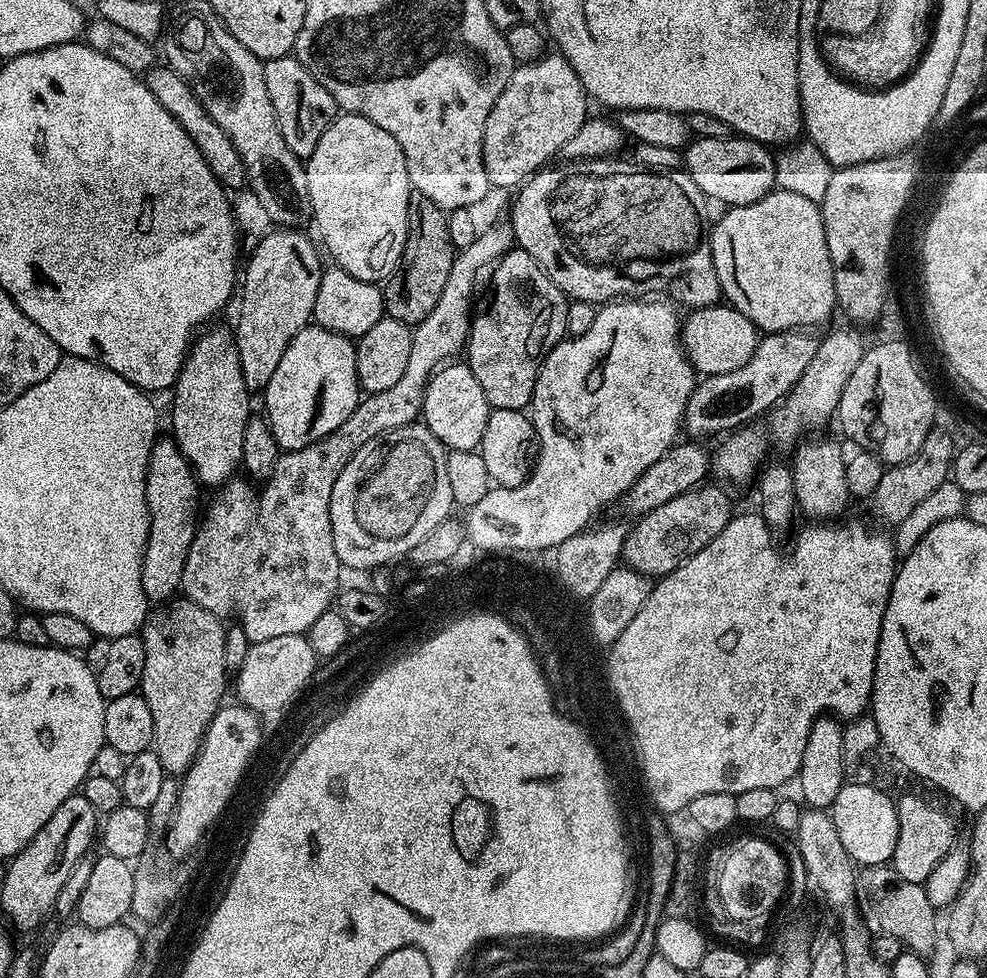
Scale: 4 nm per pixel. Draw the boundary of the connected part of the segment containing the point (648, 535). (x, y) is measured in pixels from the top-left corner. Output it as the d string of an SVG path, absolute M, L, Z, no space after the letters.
M705 482L698 488L691 488L688 492L683 492L678 498L670 498L670 502L662 502L658 510L650 510L644 516L635 521L636 525L628 528L628 536L624 540L624 550L622 560L627 567L635 572L640 572L649 578L659 578L668 576L676 569L682 561L693 556L702 546L706 546L728 525L729 520L734 515L732 500L728 497L728 492L719 483L711 484Z

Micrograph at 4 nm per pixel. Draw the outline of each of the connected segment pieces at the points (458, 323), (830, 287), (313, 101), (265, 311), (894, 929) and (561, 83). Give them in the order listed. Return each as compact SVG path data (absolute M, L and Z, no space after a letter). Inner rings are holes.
M493 223L484 232L481 232L472 244L463 245L453 255L452 265L450 266L450 278L446 278L446 286L442 290L442 298L438 298L438 306L434 306L434 310L430 310L430 314L421 324L415 325L412 328L412 341L410 342L410 358L406 361L406 371L402 373L402 378L398 382L394 382L394 386L390 386L390 390L382 390L365 395L361 399L354 411L350 414L350 418L346 418L346 422L342 422L342 426L338 426L338 430L334 430L326 438L322 438L318 442L314 442L310 446L302 446L302 450L294 450L293 452L284 452L278 458L278 466L274 466L274 474L270 479L263 481L260 493L256 493L251 488L253 485L247 479L233 478L219 489L220 492L212 501L207 501L206 507L203 509L202 515L199 517L196 533L194 534L194 542L190 542L190 550L186 554L186 566L182 566L182 582L180 583L180 592L189 600L193 600L198 606L202 606L202 610L210 610L215 616L228 618L231 612L237 612L238 622L245 628L246 638L252 644L258 642L266 642L266 638L282 638L282 634L304 634L310 626L314 626L315 620L326 611L333 607L334 601L341 591L342 583L340 584L340 572L342 573L342 565L338 554L334 550L334 534L332 533L332 523L330 522L330 494L334 494L334 482L338 482L338 474L342 474L342 470L346 466L346 462L350 462L350 458L354 458L354 454L358 450L362 450L362 446L366 446L366 442L370 442L374 438L378 438L382 434L386 434L390 430L398 430L407 424L415 424L421 419L424 410L424 395L426 394L426 386L432 380L432 375L439 372L445 364L455 361L456 356L465 351L468 343L468 331L472 329L472 317L474 315L474 307L472 308L472 295L476 292L476 279L480 276L480 271L483 268L491 269L493 265L499 261L500 257L505 256L507 252L512 251L514 247L514 237L512 235L511 223L504 224Z
M773 190L765 194L758 202L746 206L732 206L716 225L711 225L710 239L712 242L712 257L714 258L714 270L718 274L718 282L723 299L731 307L738 309L750 322L756 324L761 333L769 332L791 332L793 330L812 330L815 324L824 324L828 315L837 311L835 296L834 270L831 266L830 250L827 249L826 230L823 229L823 214L820 212L820 205L802 195L781 190Z
M289 54L282 58L263 61L264 77L266 78L266 90L270 94L270 102L274 106L274 114L278 118L278 126L282 130L282 138L286 138L286 146L295 156L307 158L314 154L314 146L318 146L318 138L332 125L333 120L338 115L338 105L336 100L302 66L302 62L297 60L295 55Z
M276 226L271 230L273 232L266 233L257 242L252 257L249 260L247 257L243 265L242 291L238 296L240 317L237 318L236 324L234 323L238 362L242 362L242 378L246 378L246 386L252 394L263 393L270 378L274 378L274 370L278 370L278 362L282 362L282 354L286 354L286 346L290 346L294 334L313 323L314 300L318 298L320 279L324 274L322 263L320 264L321 249L315 239L312 241L300 228Z
M882 864L861 867L858 880L862 885L863 895L864 892L868 895L868 904L872 907L877 929L886 935L892 935L909 952L928 954L936 944L938 910L930 904L924 885L906 882L906 878L897 878L891 867Z
M548 54L541 59L533 60L530 64L520 64L513 71L510 82L506 82L502 94L498 94L498 102L494 110L490 110L490 118L486 118L484 165L489 185L493 189L515 189L523 185L532 173L539 172L553 159L551 156L555 152L563 150L566 142L570 142L570 138L574 138L574 134L582 130L585 120L590 116L588 104L590 105L589 94L582 86L574 66L570 66L565 56Z

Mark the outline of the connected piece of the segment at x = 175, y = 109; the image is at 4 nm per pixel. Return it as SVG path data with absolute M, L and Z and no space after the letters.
M157 66L148 69L146 83L154 94L154 98L158 98L158 102L162 102L162 106L166 106L166 110L170 110L170 114L174 114L176 121L187 130L190 138L194 138L198 150L202 150L206 162L219 177L225 189L233 190L232 188L240 187L243 189L246 184L246 173L234 142L230 142L226 130L222 130L222 126L218 126L218 122L214 122L214 118L210 118L210 114L202 106L202 102L192 92L188 81L183 80L172 68Z

